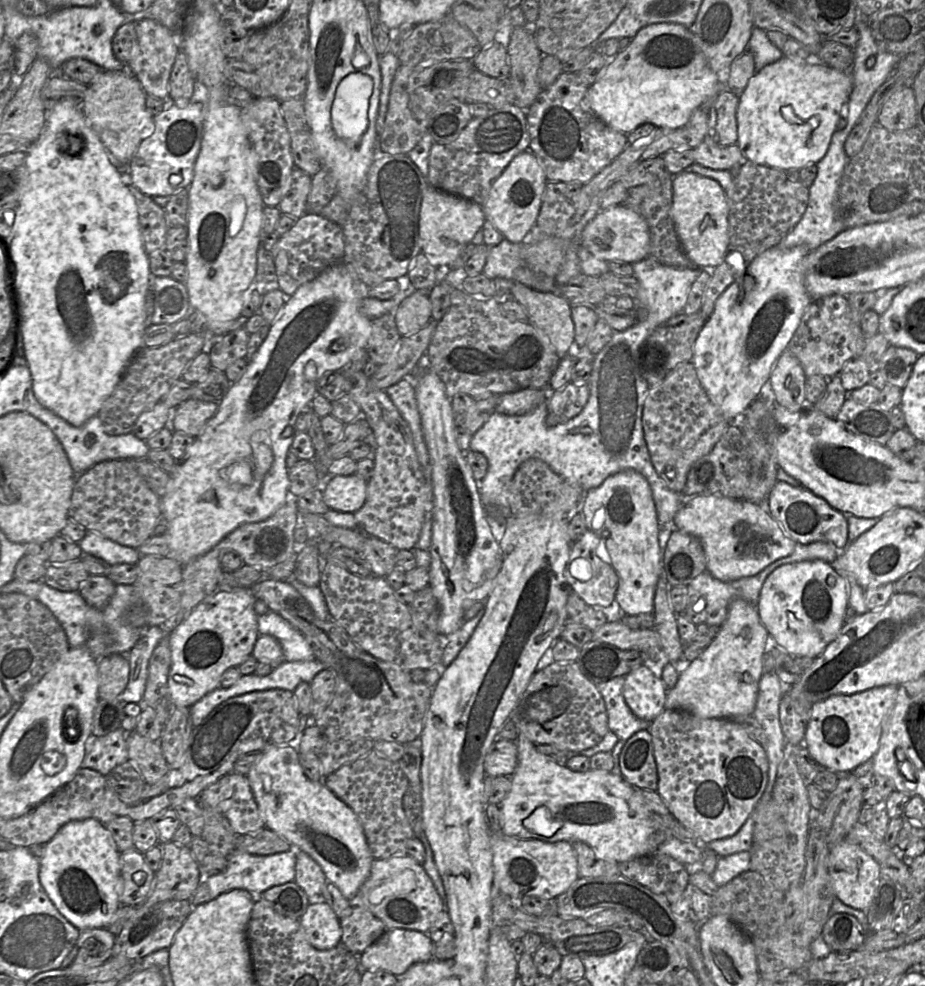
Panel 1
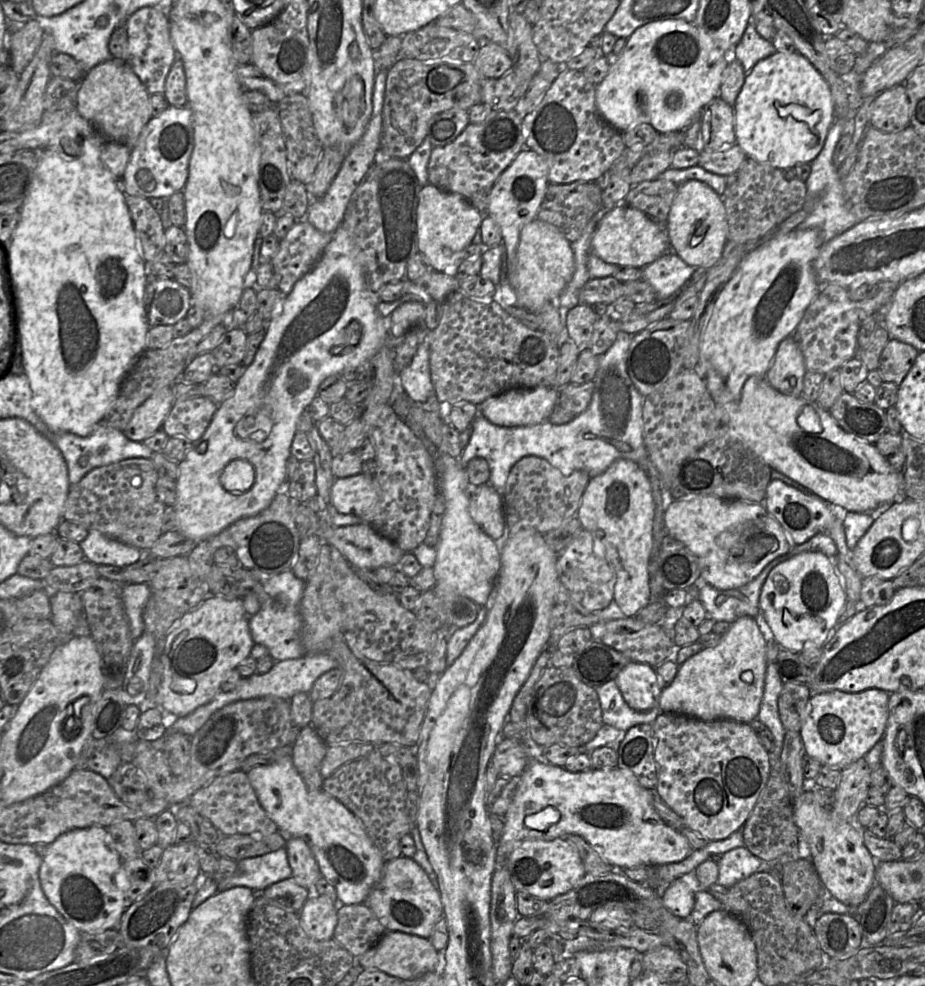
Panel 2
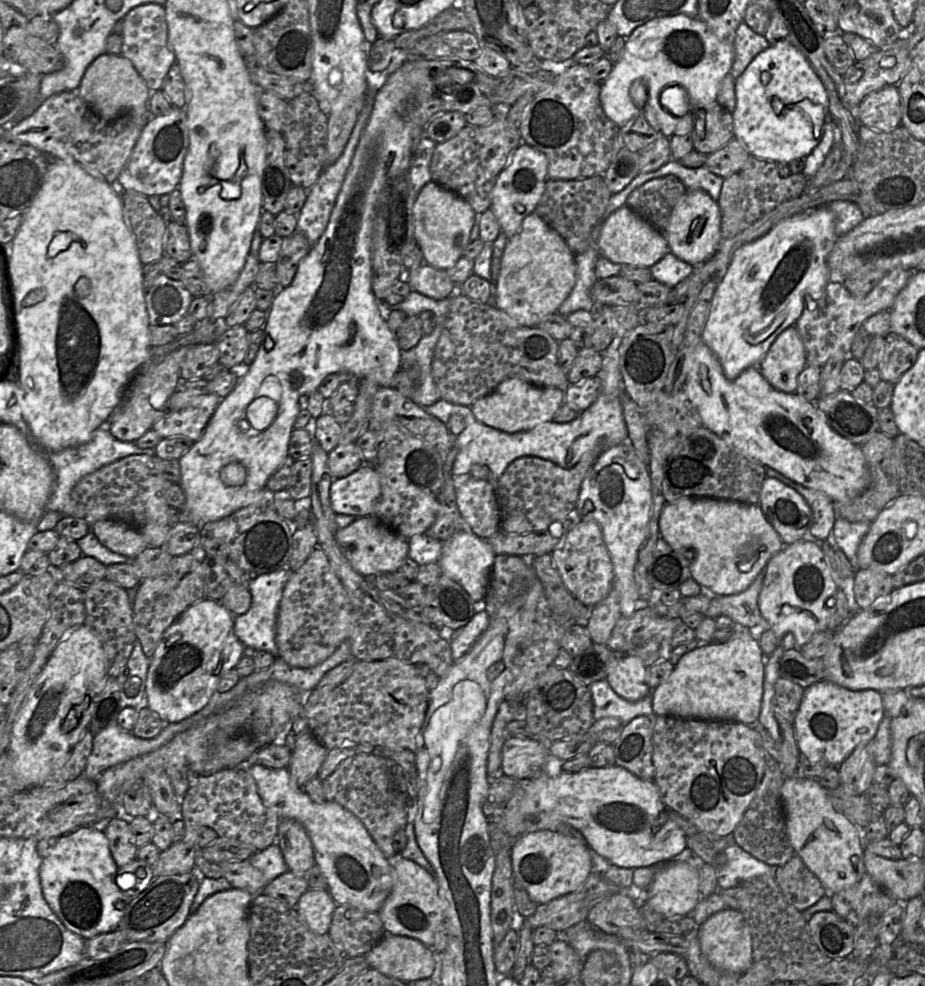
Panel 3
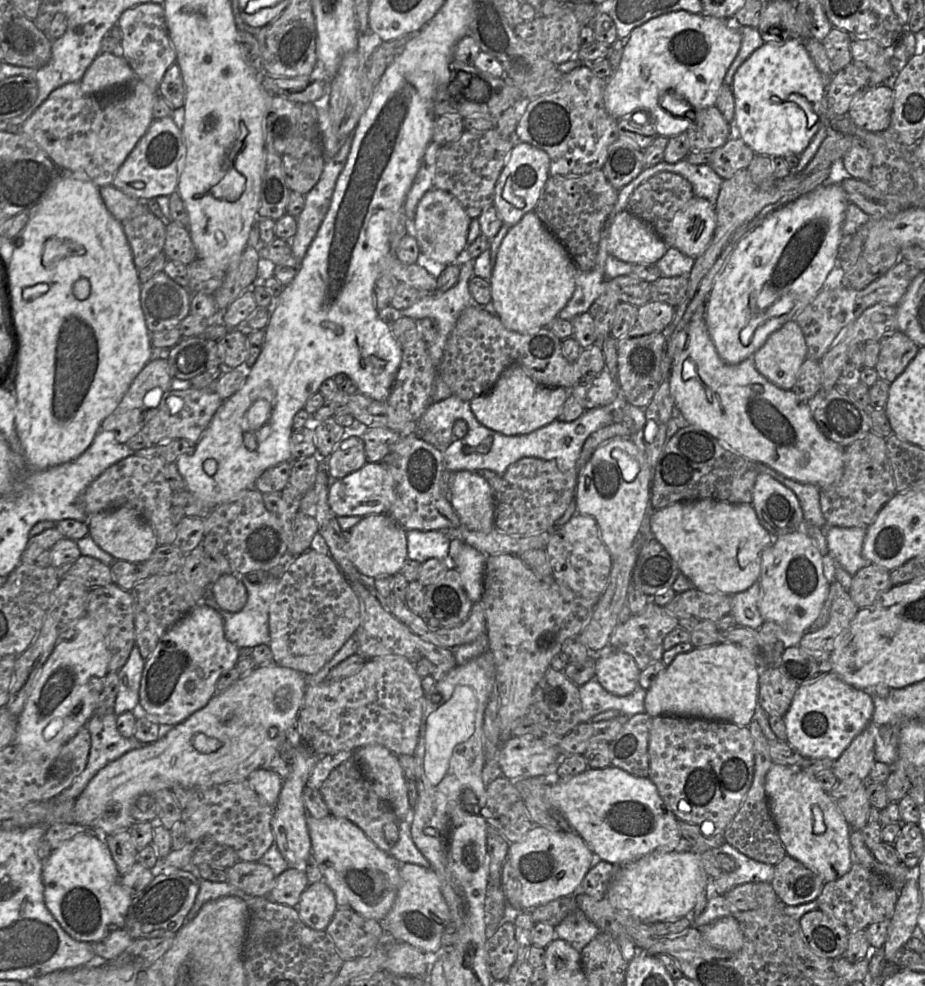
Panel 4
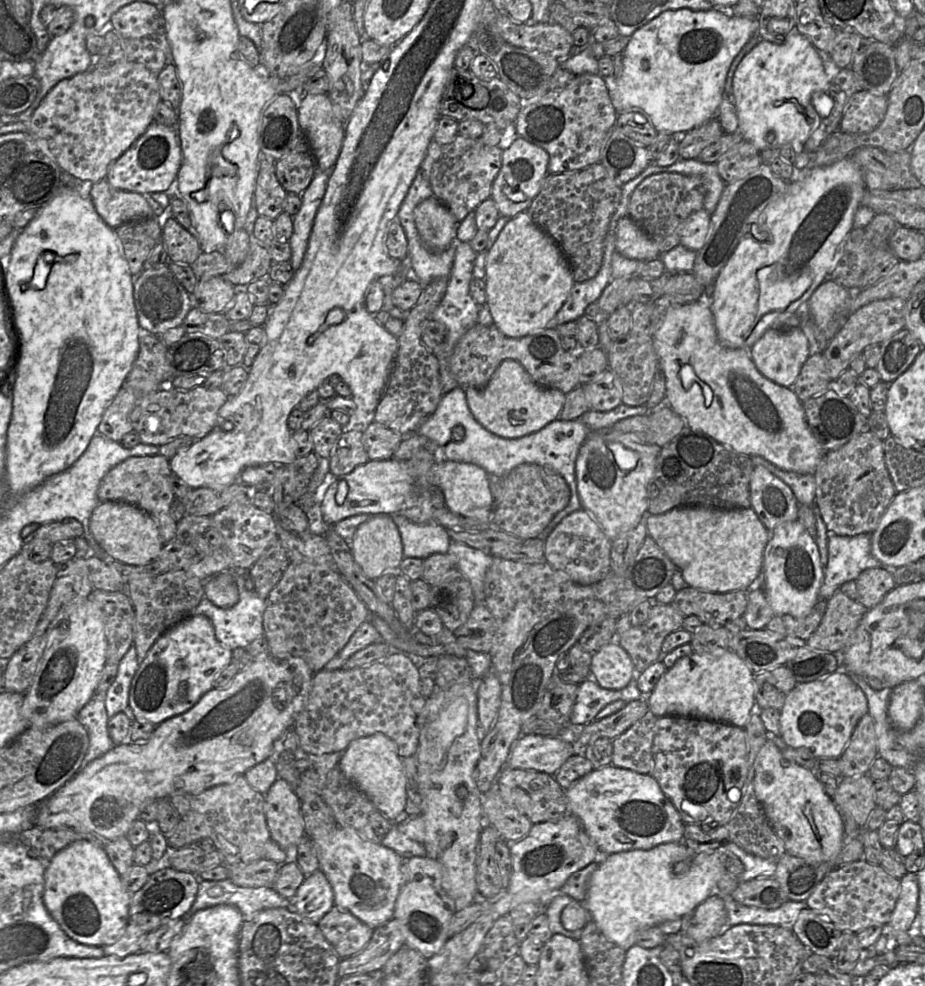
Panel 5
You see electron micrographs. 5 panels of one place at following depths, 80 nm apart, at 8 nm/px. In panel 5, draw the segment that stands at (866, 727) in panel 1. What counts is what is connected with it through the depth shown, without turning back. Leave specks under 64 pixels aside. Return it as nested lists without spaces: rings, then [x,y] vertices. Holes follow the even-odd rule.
[[[841,667],[826,677],[796,684],[780,711],[780,736],[788,746],[808,749],[816,758],[839,759],[859,720],[868,712],[865,693]]]

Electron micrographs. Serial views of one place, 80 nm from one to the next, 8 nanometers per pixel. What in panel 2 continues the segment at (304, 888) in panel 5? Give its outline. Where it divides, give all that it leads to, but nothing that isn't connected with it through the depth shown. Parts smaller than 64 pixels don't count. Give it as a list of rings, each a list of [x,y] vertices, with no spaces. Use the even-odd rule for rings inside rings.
[[[327,895],[309,897],[299,912],[302,928],[315,940],[333,939],[338,908]]]

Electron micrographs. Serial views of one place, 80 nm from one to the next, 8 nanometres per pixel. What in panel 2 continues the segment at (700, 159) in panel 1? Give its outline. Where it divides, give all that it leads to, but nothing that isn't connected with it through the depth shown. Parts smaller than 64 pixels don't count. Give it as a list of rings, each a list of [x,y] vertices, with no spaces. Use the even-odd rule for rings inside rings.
[[[734,143],[720,150],[701,149],[698,165],[711,173],[728,176],[736,173],[746,159],[746,153]]]

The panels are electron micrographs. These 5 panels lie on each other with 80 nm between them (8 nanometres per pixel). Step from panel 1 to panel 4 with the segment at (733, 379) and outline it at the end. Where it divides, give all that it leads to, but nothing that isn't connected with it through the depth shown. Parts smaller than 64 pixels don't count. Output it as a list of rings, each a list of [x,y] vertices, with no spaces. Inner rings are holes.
[[[827,181],[806,195],[803,195],[800,198],[772,211],[753,231],[738,242],[724,268],[715,280],[713,289],[708,297],[705,313],[705,322],[708,332],[719,356],[725,363],[734,365],[744,361],[745,359],[751,358],[754,353],[764,345],[773,332],[783,326],[786,322],[793,320],[795,316],[809,303],[813,302],[817,295],[822,291],[825,287],[825,281],[828,275],[838,263],[841,245],[845,240],[842,234],[842,224],[848,204],[849,201],[841,183]]]

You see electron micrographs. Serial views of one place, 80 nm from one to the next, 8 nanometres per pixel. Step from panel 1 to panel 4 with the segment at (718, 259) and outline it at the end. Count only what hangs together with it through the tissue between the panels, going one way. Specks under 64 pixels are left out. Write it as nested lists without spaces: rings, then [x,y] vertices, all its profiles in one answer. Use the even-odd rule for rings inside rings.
[[[694,196],[673,219],[673,247],[696,259],[711,243],[715,228],[715,206]]]

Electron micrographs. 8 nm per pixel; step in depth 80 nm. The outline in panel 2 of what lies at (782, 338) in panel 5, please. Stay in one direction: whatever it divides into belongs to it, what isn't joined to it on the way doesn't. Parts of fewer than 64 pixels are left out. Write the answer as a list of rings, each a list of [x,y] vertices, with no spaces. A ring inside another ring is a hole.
[[[789,336],[779,343],[765,379],[781,393],[801,396],[806,371],[802,351],[794,337]]]

